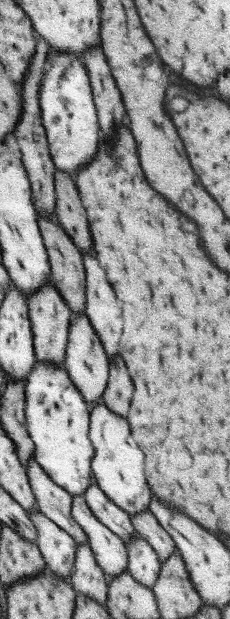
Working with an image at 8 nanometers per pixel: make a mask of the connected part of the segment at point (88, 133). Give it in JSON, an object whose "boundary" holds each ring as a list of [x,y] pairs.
{"boundary":[[[53,50],[55,57],[43,80],[41,92],[41,120],[51,160],[56,170],[68,172],[75,177],[78,170],[94,159],[100,145],[98,114],[90,87],[90,78],[81,56],[64,50]]]}

